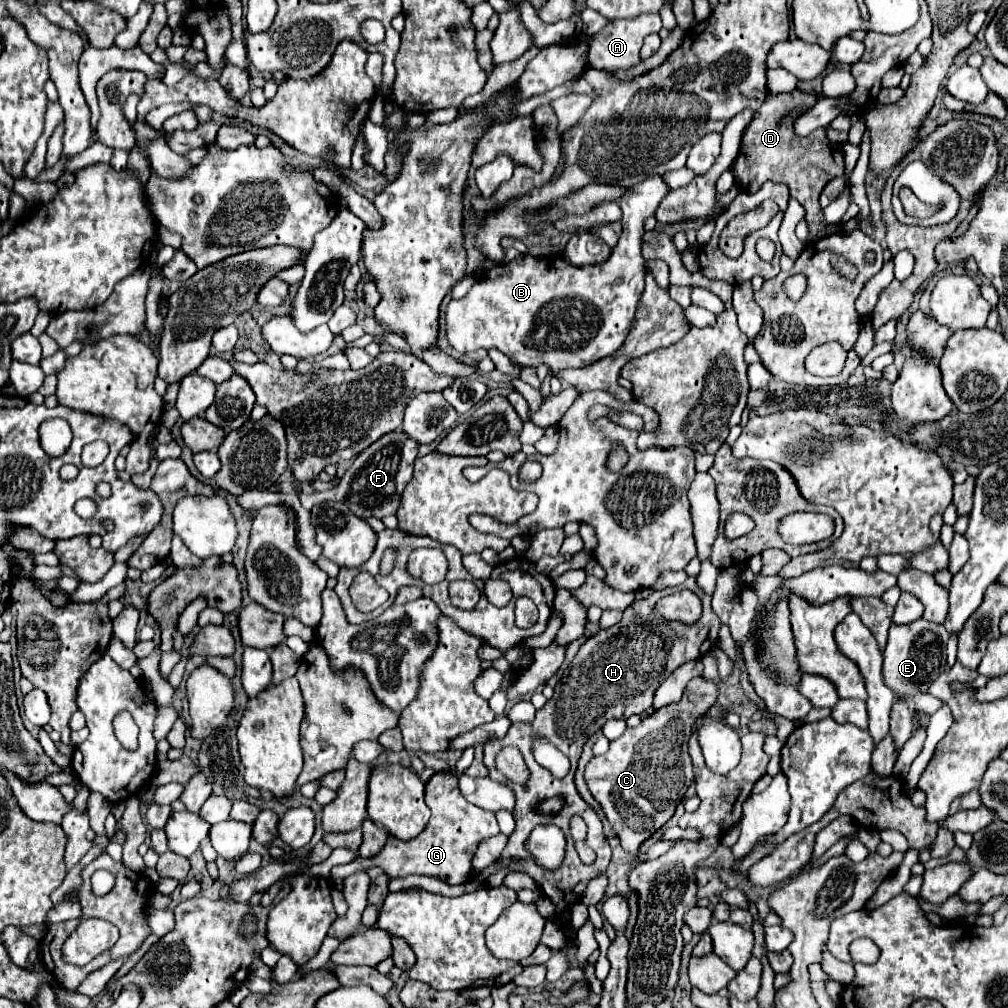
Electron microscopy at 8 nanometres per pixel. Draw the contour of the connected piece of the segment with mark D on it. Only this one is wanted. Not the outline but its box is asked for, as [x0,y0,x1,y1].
[733,92,845,238]

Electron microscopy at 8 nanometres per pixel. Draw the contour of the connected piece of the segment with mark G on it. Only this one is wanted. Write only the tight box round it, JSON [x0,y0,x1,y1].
[331,772,499,884]

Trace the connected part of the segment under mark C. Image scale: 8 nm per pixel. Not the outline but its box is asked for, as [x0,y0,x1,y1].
[585,678,719,852]

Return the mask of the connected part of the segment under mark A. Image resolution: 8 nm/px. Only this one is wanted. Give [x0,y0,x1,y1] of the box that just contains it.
[589,14,661,70]

